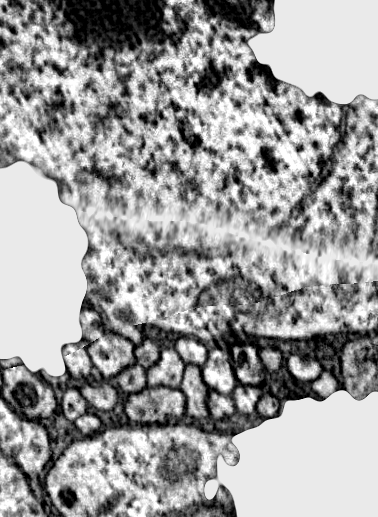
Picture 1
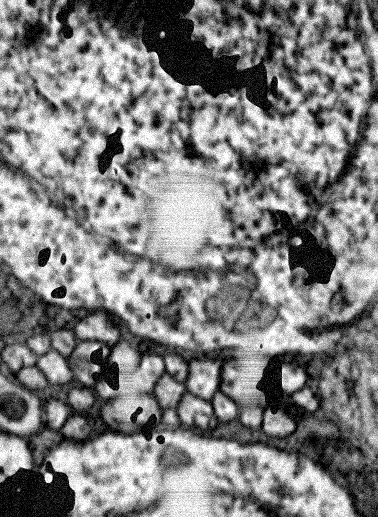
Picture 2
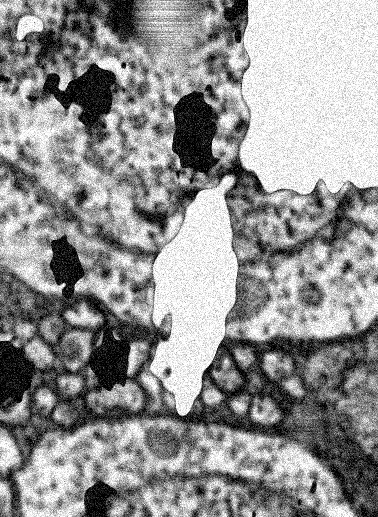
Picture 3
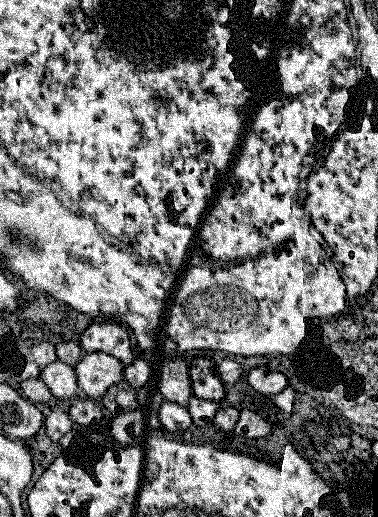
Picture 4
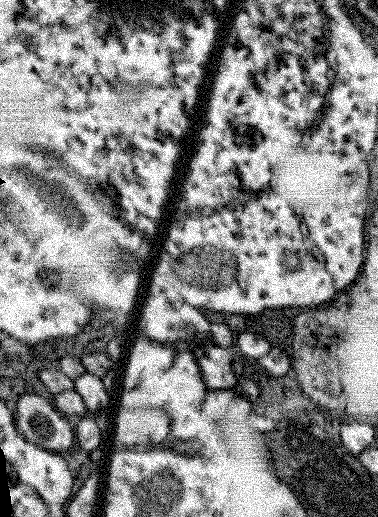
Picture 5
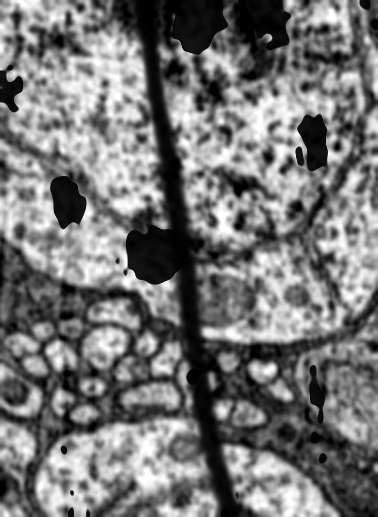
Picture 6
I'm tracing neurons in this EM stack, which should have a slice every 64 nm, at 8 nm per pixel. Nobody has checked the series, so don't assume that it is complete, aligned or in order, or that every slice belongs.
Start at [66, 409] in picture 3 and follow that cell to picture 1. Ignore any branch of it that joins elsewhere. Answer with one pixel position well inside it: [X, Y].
[89, 424]

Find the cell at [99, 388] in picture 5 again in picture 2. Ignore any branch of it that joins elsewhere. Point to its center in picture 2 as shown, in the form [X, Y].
[56, 370]

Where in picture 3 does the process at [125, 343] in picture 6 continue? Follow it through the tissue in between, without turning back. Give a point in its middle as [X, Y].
[75, 346]

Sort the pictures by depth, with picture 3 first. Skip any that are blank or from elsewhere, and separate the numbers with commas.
3, 2, 6, 4, 1, 5

